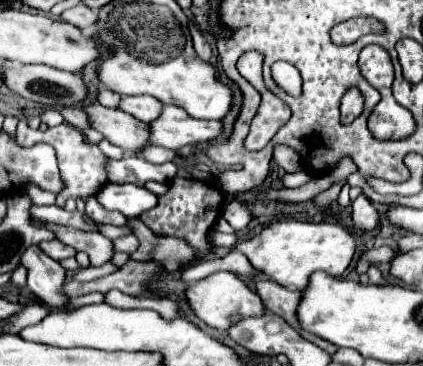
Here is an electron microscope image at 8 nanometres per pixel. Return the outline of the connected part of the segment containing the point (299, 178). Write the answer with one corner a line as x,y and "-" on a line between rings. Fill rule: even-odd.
300,170
300,172
294,172
294,174
284,174
282,184
284,184
284,188
298,188
298,186
306,184
308,180
312,180
312,172

